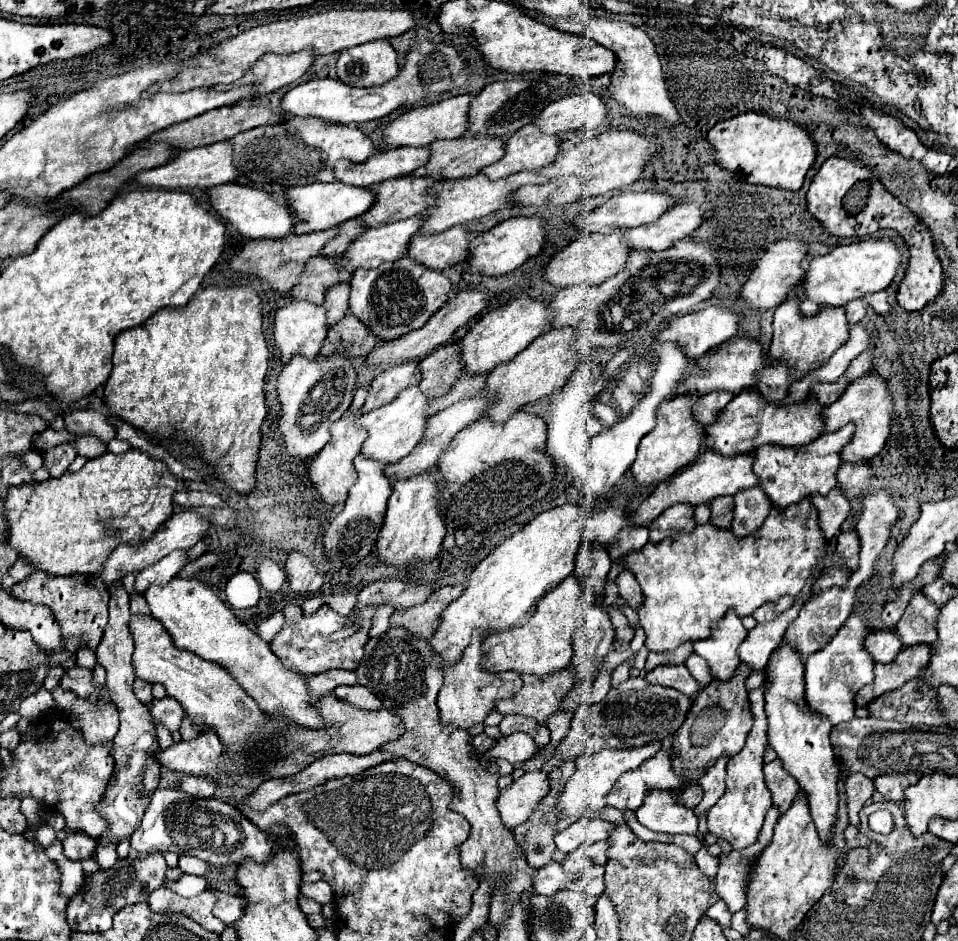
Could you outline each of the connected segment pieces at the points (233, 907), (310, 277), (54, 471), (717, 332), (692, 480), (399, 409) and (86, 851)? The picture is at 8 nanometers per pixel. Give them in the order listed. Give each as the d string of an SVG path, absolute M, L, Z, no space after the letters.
M212 890L218 896L218 904L214 906L214 916L220 918L224 924L236 924L246 908L246 900L244 896L230 896L230 894L222 894Z
M312 256L306 262L300 282L292 288L294 300L308 300L312 304L322 304L324 294L330 286L350 282L352 272L342 268L342 256Z
M64 442L44 454L44 466L48 468L52 478L58 478L66 472L66 468L72 464L74 458L76 458L74 446L70 442Z
M708 306L704 310L674 318L670 326L656 336L656 340L680 342L686 346L688 356L700 358L708 350L736 336L734 328L738 326L740 320L742 316L728 308Z
M706 450L698 456L696 462L692 462L690 466L672 474L666 482L660 482L654 488L654 492L646 500L642 500L638 510L632 514L632 522L636 526L648 526L654 518L658 518L672 504L688 502L688 504L698 506L698 504L710 502L718 496L734 496L738 490L754 488L758 484L760 484L760 480L756 480L756 474L752 472L752 452L740 454L740 456L720 456L718 452Z
M410 386L410 388L404 388L404 392L400 392L400 396L396 396L390 404L364 414L360 418L360 426L368 432L368 438L362 444L362 454L366 454L368 458L374 458L374 460L380 460L384 464L398 462L400 458L410 454L412 448L424 436L430 400L432 398L426 396L418 386Z
M68 832L66 840L62 840L64 856L70 860L84 860L92 858L96 850L96 840L86 832Z

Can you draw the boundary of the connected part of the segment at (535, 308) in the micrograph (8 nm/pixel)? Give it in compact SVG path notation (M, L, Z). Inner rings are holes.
M518 298L496 310L486 312L474 328L460 340L462 362L466 374L490 372L494 366L512 360L520 350L524 350L534 338L542 336L552 328L552 306L540 298Z

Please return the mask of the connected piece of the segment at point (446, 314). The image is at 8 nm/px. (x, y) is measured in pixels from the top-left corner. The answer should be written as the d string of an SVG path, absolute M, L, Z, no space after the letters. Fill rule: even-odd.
M470 288L470 290L460 290L454 298L448 300L448 304L444 304L444 308L440 308L420 330L412 330L408 334L404 334L402 338L396 338L392 342L384 342L378 344L374 348L372 354L368 354L368 364L400 364L412 358L424 358L426 354L434 352L436 348L444 346L452 334L464 326L468 320L472 320L476 314L480 314L490 302L490 294L486 290L478 290L478 288Z

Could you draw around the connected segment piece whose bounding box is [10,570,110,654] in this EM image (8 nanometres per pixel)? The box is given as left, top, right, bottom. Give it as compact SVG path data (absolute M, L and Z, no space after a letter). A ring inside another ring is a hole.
M44 570L32 572L28 578L20 580L10 588L12 596L18 600L26 600L32 604L46 604L54 618L60 624L62 630L62 640L66 640L66 648L74 654L78 646L88 644L90 650L96 650L104 626L108 620L108 590L106 584L98 576L84 576L84 574L74 574L74 576L52 576Z

